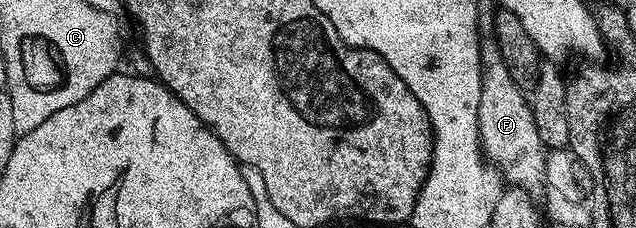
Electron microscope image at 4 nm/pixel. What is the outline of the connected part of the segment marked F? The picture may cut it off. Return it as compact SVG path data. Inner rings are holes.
M487 35L480 40L479 54L483 60L483 82L477 119L484 158L499 170L504 182L535 191L538 185L544 184L548 152L539 128L535 126L528 94L517 83L513 83L513 75L509 75L509 67L505 67L499 42L494 36Z

